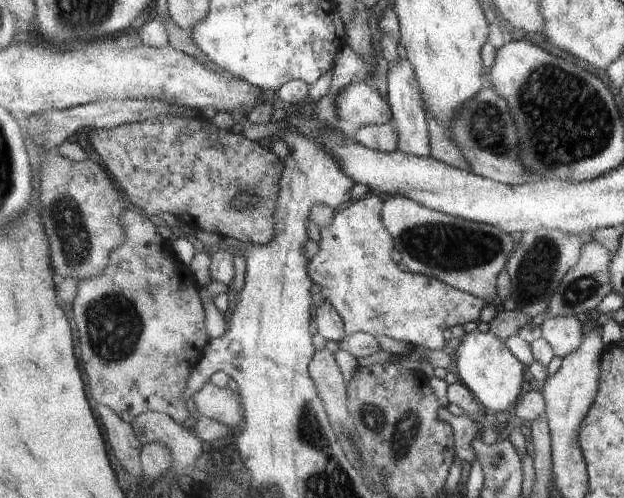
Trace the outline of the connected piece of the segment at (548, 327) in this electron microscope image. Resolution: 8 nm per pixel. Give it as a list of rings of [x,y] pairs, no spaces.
[[[574,316],[545,317],[540,334],[551,347],[553,356],[564,359],[581,344],[581,323]]]

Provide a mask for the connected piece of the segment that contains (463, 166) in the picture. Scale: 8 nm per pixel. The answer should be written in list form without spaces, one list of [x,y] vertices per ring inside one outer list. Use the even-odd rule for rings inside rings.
[[[426,102],[425,112],[427,112],[427,122],[429,122],[429,134],[431,134],[431,156],[429,157],[435,158],[435,160],[439,160],[448,166],[453,166],[458,170],[471,171],[463,154],[445,135],[443,126],[439,125],[428,111]]]

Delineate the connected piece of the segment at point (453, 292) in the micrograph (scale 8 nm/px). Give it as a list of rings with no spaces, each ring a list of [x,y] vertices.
[[[373,193],[338,210],[329,228],[316,230],[319,250],[309,262],[309,276],[321,286],[323,299],[343,318],[345,337],[365,332],[447,351],[445,330],[455,324],[478,323],[486,302],[437,278],[401,270],[391,258],[395,243],[383,224],[383,206],[383,198]]]

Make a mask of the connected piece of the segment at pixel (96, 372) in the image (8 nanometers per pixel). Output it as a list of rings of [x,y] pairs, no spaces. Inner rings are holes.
[[[125,209],[123,216],[121,216],[121,224],[123,224],[125,236],[127,236],[125,246],[113,250],[109,266],[103,270],[103,274],[99,274],[97,278],[89,278],[89,280],[78,282],[78,291],[75,295],[75,302],[73,302],[73,314],[75,314],[79,334],[81,334],[81,338],[79,338],[81,340],[81,362],[87,370],[89,386],[91,386],[91,392],[93,392],[97,403],[107,405],[119,414],[128,412],[134,418],[144,412],[157,411],[168,414],[177,422],[187,422],[189,416],[191,416],[189,404],[185,400],[185,390],[187,390],[187,384],[189,384],[189,376],[192,374],[193,365],[196,365],[197,361],[203,358],[204,350],[212,341],[212,337],[207,330],[207,316],[204,302],[201,300],[200,286],[197,284],[197,278],[195,278],[193,272],[178,258],[173,243],[165,240],[166,238],[159,234],[159,222],[156,218],[143,216],[135,209]]]

